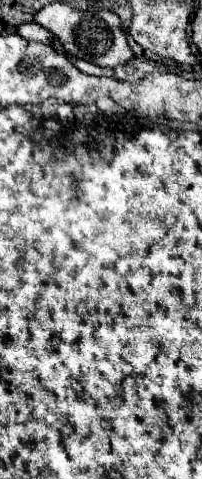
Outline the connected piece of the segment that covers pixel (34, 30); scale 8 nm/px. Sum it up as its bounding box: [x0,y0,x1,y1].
[18,22,54,44]

